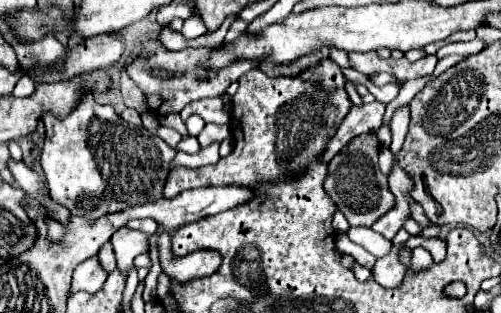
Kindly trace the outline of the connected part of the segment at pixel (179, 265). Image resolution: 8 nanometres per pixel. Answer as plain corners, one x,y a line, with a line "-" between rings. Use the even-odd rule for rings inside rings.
167,233
159,236
158,247
162,270
172,278
176,278
178,282
208,276
210,272
216,272
222,262
222,256
216,250
200,250
185,257
172,258
171,242

